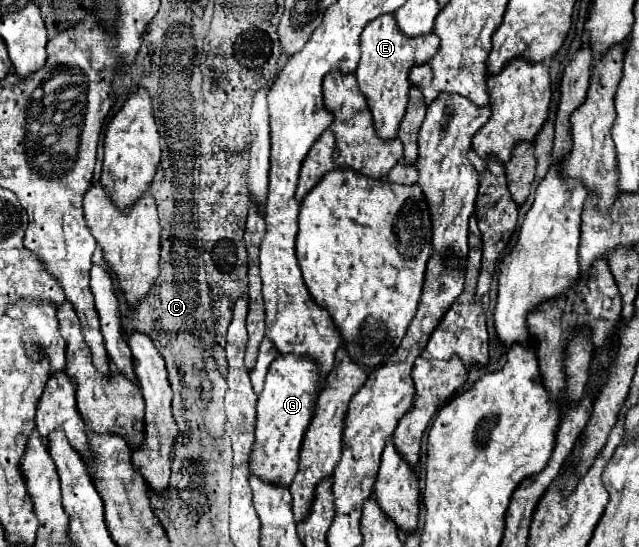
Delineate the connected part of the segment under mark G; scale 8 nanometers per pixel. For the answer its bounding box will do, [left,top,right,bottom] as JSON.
[249,355,319,487]

